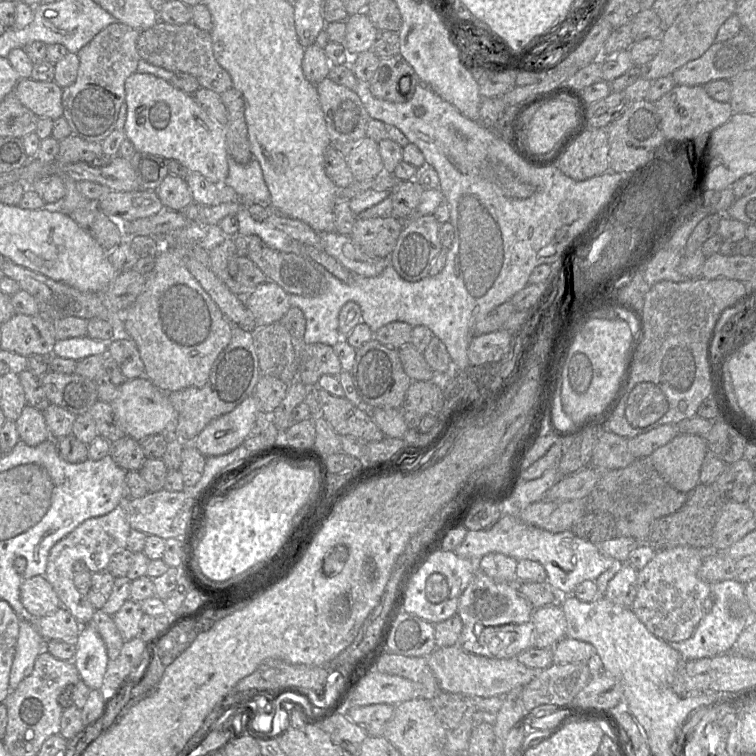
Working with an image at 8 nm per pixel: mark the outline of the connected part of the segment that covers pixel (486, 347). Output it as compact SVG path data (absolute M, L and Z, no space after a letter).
M505 329L474 335L468 347L471 366L499 362L508 354L513 335Z

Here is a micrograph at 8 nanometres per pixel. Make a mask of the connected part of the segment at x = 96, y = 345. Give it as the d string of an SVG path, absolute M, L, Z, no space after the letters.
M86 335L56 340L53 354L77 362L89 356L106 356L108 343L109 342L92 339Z

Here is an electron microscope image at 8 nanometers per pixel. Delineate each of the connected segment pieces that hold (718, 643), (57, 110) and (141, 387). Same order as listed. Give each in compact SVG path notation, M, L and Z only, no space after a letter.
M735 579L710 585L710 600L712 601L710 612L703 616L689 639L669 643L680 653L683 661L715 657L732 651L732 647L739 635L752 620L752 612L745 596L745 584Z
M21 79L14 88L18 100L39 118L55 120L63 116L61 88L53 81Z
M146 376L125 380L118 386L118 394L110 403L119 428L135 440L142 440L152 434L175 436L178 414L168 393L156 387Z

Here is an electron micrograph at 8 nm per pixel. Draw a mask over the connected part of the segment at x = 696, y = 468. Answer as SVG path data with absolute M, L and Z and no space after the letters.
M679 434L657 448L649 458L673 488L690 493L700 483L701 466L707 451L705 438L695 434Z

